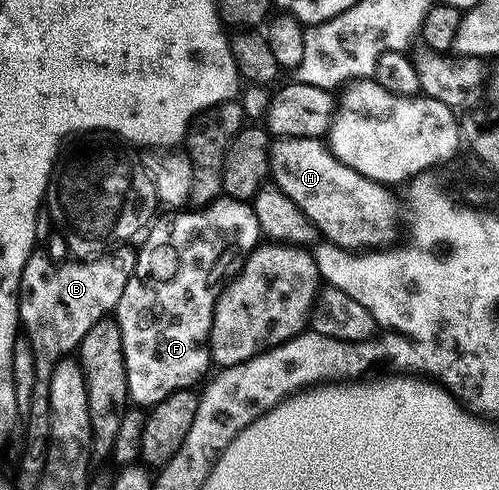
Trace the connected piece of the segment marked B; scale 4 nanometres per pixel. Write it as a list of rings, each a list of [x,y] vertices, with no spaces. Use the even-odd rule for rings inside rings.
[[[120,246],[114,254],[101,254],[72,264],[51,264],[46,257],[33,254],[22,270],[20,283],[20,322],[23,335],[33,350],[34,374],[32,401],[26,415],[28,421],[28,445],[24,456],[33,474],[39,473],[46,451],[50,414],[50,378],[59,360],[79,349],[86,330],[94,322],[115,313],[118,298],[126,290],[126,282],[136,274],[136,252],[128,246]]]

